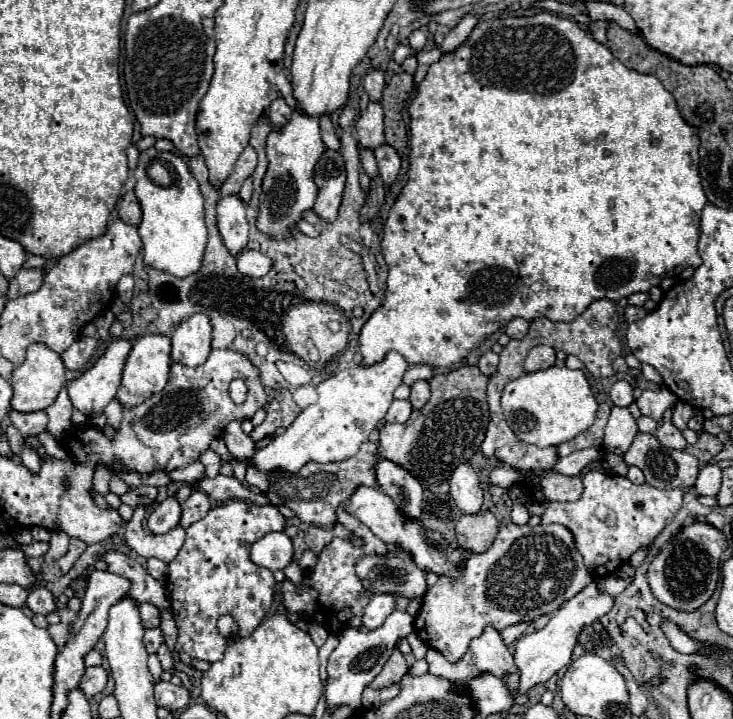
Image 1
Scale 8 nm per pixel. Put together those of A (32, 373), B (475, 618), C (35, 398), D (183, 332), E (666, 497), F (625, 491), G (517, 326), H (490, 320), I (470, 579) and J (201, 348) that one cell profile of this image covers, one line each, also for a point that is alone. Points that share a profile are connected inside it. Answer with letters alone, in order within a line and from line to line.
A C
B I
D J
E F
G
H

